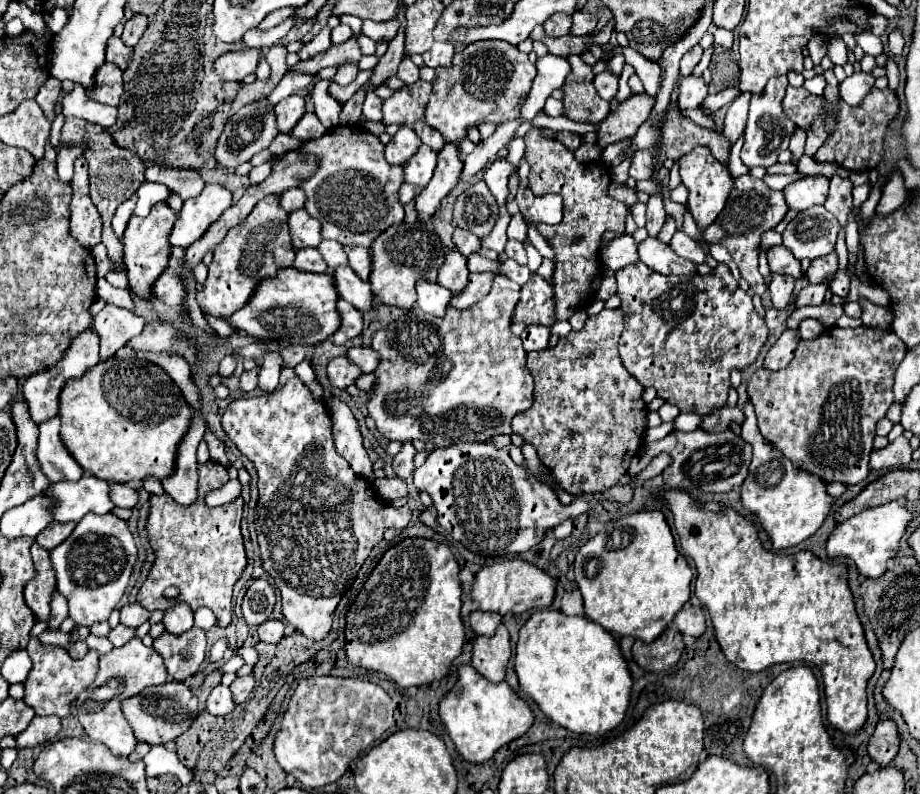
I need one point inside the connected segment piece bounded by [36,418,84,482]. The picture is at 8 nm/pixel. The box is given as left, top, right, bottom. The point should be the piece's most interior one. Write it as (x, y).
(57, 464)

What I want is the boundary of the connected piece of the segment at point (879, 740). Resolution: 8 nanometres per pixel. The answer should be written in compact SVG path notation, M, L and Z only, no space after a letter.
M880 720L868 742L868 756L872 762L884 768L898 754L898 744L900 744L900 738L896 732L896 724L892 720Z

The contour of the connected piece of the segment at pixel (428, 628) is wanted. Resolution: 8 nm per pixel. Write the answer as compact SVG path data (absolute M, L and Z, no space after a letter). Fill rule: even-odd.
M404 538L390 546L370 572L356 600L346 614L346 654L348 662L366 670L390 676L400 688L430 684L450 672L450 662L462 652L464 624L460 618L462 588L458 562L450 548L430 538Z

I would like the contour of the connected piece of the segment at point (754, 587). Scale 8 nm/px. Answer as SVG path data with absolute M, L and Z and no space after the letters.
M666 490L662 496L668 500L674 514L680 548L696 566L698 576L694 582L694 592L708 608L716 642L728 662L748 672L760 672L782 662L804 662L816 666L824 680L828 722L842 734L858 734L866 724L866 682L874 674L876 664L866 646L864 630L854 610L846 564L822 562L812 552L766 552L758 540L756 528L734 510L712 514L682 490Z

